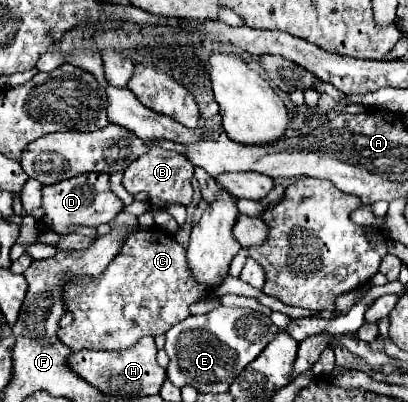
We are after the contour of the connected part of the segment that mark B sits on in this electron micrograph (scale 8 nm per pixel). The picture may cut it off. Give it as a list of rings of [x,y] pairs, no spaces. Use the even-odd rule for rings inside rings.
[[[158,146],[150,148],[146,154],[142,154],[140,158],[136,158],[126,170],[124,170],[124,178],[122,184],[130,194],[138,194],[138,192],[146,192],[150,204],[160,204],[160,206],[168,206],[174,202],[180,202],[184,206],[188,206],[192,202],[192,176],[194,176],[194,166],[190,164],[190,160],[186,160],[182,154],[172,152],[172,150],[162,150]]]

